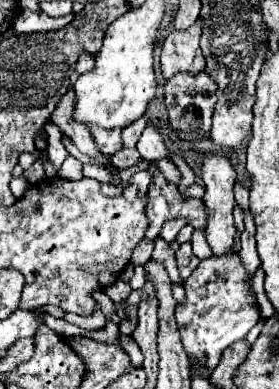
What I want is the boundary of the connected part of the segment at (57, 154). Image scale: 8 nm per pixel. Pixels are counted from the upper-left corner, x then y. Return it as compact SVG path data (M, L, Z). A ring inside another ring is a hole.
M46 124L46 136L48 136L48 160L60 168L60 164L64 162L64 158L68 156L64 144L62 144L62 132L58 130L56 124Z

